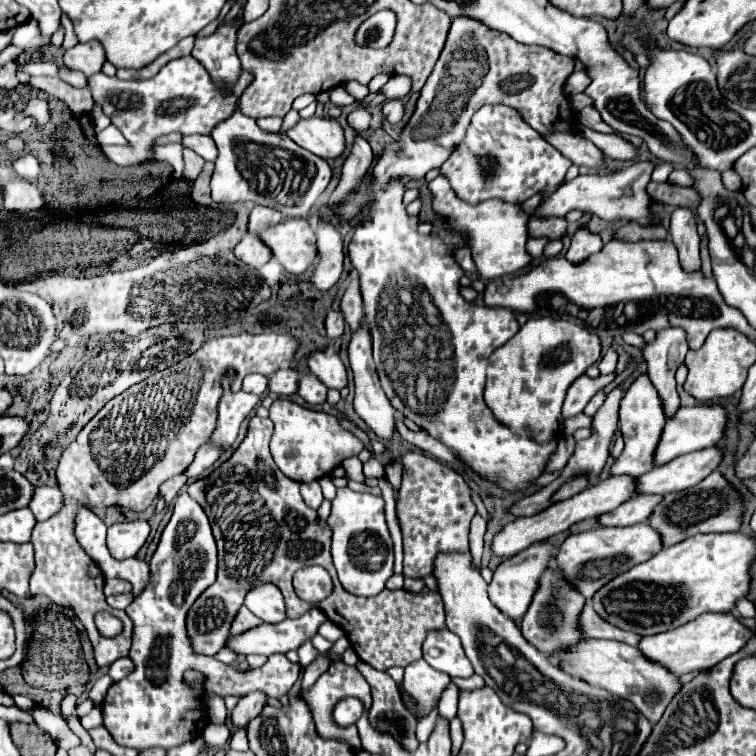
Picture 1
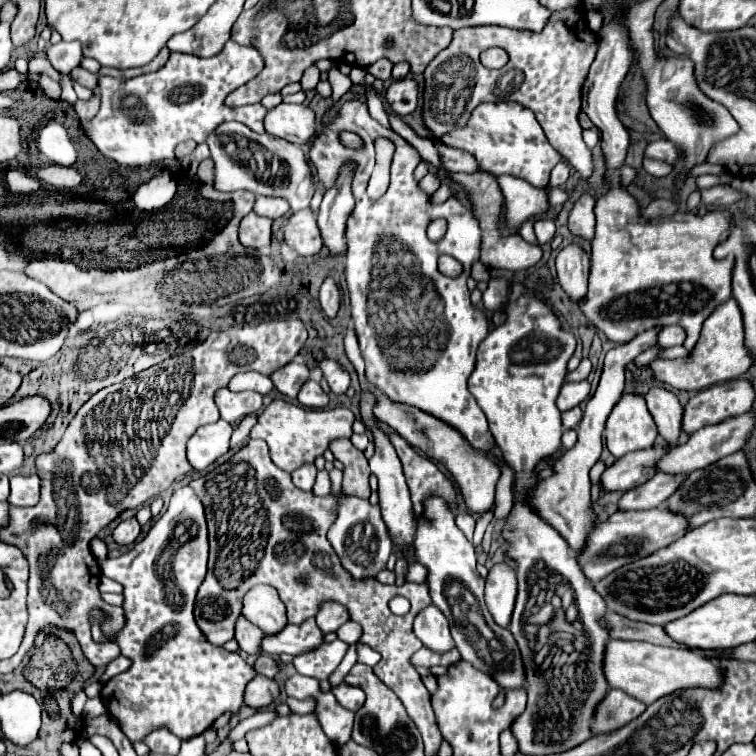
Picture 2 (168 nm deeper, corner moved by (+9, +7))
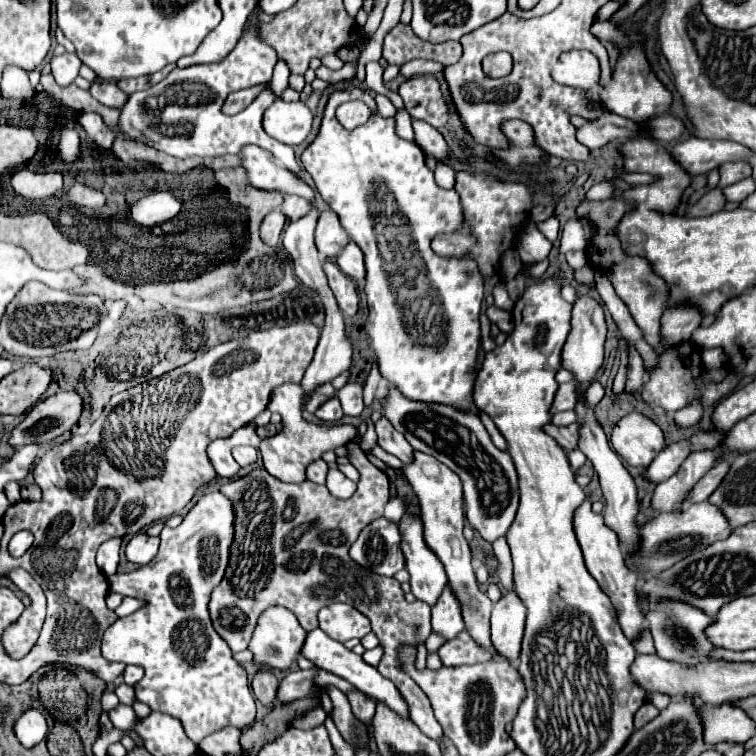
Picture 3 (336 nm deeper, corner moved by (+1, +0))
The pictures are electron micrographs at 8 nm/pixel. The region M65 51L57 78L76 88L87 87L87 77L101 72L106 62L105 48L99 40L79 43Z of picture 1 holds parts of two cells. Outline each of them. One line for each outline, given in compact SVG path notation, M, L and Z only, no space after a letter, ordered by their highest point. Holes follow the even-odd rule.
M99 40L79 43L63 54L63 65L72 70L79 70L87 77L101 72L106 62L104 45Z
M64 65L58 70L57 78L62 79L63 82L67 82L70 86L76 88L87 87L87 76L84 73L79 72L79 70L72 70Z

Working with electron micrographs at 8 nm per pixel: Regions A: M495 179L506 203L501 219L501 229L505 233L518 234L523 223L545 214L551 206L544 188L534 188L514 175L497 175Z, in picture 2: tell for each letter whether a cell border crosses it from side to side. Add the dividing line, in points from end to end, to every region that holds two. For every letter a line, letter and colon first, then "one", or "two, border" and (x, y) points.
A: one

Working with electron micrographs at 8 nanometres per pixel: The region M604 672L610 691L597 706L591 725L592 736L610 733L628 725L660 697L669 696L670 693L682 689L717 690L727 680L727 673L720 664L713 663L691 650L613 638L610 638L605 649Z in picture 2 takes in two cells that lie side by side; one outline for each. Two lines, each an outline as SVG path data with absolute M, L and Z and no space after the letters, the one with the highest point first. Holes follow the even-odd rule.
M610 638L605 649L604 672L610 688L620 689L638 701L645 702L647 706L660 697L682 689L717 690L727 680L727 673L720 664L691 650L613 638Z
M610 688L606 697L597 706L591 725L592 736L610 733L614 729L628 725L645 712L646 708L645 702L638 701L636 697L631 697L620 689Z

